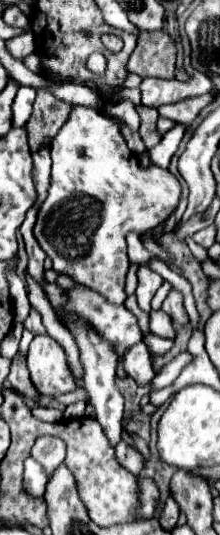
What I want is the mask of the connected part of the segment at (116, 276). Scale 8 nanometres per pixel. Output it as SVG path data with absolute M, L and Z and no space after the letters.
M88 106L72 108L68 122L60 128L50 146L52 180L48 198L42 202L34 226L34 238L38 238L38 244L42 244L46 256L52 258L52 268L56 272L68 274L72 280L88 286L114 304L124 304L126 300L124 280L130 268L126 254L126 234L144 234L146 230L156 228L180 200L180 182L176 176L158 166L140 166L120 130L122 122L104 116L100 110Z

